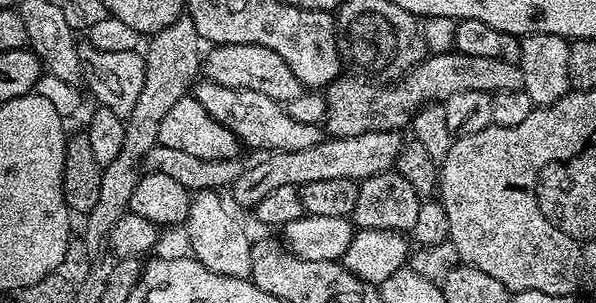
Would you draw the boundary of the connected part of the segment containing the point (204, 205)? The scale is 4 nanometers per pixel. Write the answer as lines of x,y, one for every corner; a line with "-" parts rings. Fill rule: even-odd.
198,191
191,196
188,219
184,226
186,237
190,240
189,252
216,275
249,278
252,267
252,237
246,234
245,227
230,214
231,206
222,202
222,196
218,191

